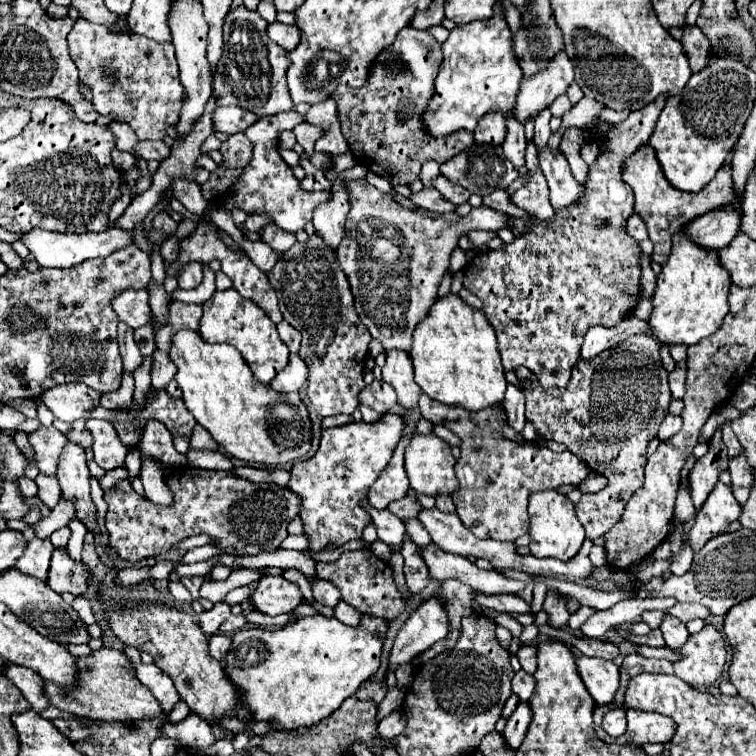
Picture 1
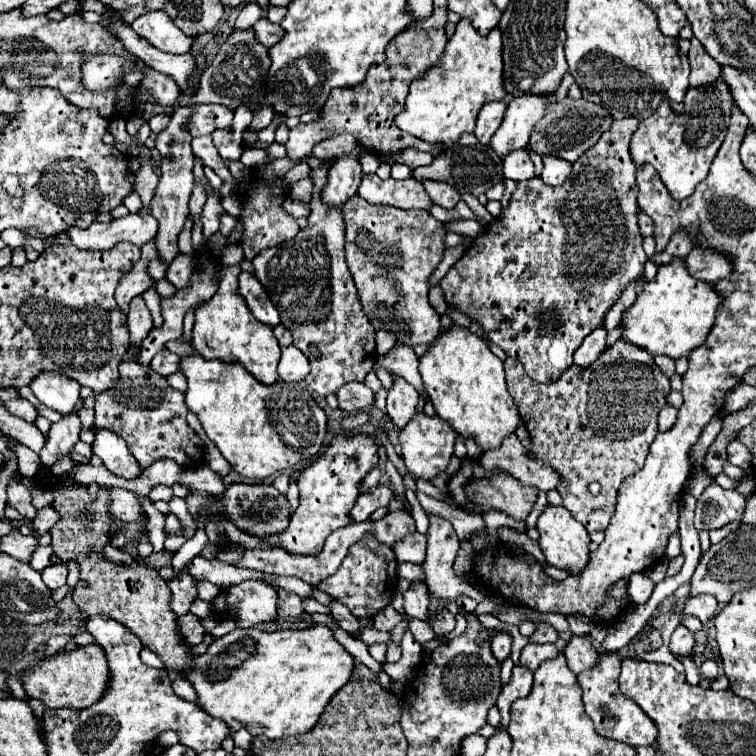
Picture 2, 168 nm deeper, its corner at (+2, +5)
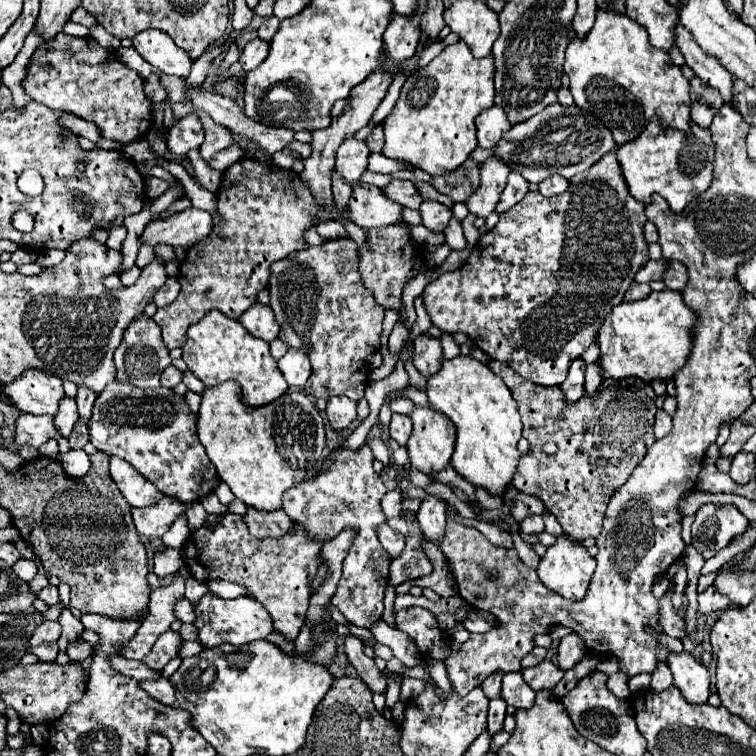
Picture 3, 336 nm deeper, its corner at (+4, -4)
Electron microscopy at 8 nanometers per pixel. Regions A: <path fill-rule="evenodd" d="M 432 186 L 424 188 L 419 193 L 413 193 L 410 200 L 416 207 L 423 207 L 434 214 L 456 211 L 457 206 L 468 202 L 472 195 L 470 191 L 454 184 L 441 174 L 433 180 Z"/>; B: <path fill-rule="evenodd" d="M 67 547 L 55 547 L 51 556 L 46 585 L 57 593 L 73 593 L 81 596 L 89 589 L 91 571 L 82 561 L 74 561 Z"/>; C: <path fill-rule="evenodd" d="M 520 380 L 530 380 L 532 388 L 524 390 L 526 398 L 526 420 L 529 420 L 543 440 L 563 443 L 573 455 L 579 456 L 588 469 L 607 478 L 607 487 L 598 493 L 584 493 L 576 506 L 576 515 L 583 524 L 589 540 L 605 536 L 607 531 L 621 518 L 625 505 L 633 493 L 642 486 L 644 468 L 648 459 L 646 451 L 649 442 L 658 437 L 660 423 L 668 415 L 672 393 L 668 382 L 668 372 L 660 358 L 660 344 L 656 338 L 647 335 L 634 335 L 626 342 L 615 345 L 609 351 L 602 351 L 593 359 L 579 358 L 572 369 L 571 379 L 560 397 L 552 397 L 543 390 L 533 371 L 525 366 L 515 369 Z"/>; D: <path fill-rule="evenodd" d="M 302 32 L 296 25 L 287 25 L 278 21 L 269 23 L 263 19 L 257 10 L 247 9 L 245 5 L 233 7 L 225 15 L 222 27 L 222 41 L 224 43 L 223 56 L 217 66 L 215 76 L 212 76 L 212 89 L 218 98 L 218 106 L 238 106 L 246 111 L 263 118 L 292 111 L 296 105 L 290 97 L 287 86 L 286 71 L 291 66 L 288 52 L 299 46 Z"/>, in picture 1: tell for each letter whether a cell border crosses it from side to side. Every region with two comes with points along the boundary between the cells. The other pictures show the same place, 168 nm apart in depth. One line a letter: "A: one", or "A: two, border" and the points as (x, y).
A: two, border (433, 187), (444, 198), (456, 206)
B: one
C: one
D: two, border (270, 23), (266, 27), (266, 34), (287, 52)

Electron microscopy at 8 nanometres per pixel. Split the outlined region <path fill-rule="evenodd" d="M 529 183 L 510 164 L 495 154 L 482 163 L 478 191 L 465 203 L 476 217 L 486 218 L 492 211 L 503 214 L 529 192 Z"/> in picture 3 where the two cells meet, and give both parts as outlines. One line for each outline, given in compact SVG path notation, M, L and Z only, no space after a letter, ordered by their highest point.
M491 154L484 160L478 191L475 191L465 203L471 214L475 214L478 218L486 218L496 210L509 173L511 173L510 164L498 155Z
M511 170L507 178L507 184L505 184L500 200L497 202L496 213L507 212L523 199L529 191L529 183L523 178L523 175L520 175L518 171Z

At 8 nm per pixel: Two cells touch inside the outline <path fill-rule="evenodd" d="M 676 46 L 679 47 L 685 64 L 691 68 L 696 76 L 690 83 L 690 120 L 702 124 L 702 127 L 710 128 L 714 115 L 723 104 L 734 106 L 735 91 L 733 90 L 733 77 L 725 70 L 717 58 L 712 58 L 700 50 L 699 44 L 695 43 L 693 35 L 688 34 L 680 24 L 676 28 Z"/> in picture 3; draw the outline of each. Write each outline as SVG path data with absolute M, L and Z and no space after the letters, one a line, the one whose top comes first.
M680 24L676 28L676 46L679 47L685 64L691 68L696 77L719 91L724 104L734 106L735 91L733 77L725 70L717 58L712 58L700 50L693 35L688 34Z
M694 76L690 83L690 120L710 128L714 115L724 104L719 91Z

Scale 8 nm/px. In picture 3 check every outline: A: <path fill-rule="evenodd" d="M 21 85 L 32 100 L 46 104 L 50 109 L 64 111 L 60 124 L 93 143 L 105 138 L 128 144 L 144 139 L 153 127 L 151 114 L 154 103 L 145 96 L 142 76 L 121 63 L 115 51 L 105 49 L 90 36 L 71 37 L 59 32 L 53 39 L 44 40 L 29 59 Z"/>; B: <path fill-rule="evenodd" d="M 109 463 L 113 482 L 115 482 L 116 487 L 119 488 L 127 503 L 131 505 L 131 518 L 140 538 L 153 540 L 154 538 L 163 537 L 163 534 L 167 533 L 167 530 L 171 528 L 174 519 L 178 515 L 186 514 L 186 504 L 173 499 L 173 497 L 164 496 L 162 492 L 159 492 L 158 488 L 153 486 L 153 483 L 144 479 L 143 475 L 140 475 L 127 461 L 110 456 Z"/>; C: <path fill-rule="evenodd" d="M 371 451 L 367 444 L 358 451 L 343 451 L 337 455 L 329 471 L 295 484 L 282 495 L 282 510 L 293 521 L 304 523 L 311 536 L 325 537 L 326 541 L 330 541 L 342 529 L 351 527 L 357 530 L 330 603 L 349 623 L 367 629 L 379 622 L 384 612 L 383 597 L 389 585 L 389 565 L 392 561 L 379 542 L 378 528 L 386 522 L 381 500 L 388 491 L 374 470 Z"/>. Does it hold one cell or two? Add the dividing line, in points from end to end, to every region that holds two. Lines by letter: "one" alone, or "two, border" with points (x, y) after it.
A: two, border (64, 113), (74, 114), (91, 121), (104, 137)
B: two, border (164, 496), (155, 504), (148, 504), (142, 507), (134, 506), (132, 508)
C: one

